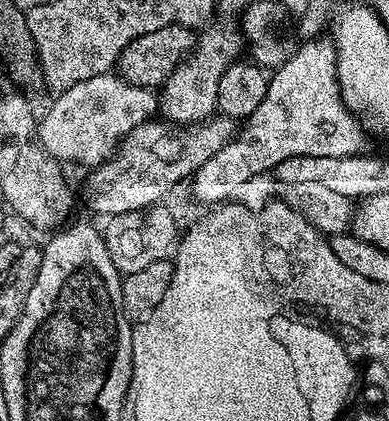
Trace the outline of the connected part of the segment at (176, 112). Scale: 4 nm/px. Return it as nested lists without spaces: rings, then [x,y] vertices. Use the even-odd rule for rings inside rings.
[[[210,25],[200,31],[193,53],[186,56],[177,65],[175,72],[171,72],[171,76],[160,87],[159,114],[162,119],[179,126],[189,126],[192,122],[204,122],[206,118],[212,118],[218,113],[219,76],[223,76],[223,72],[232,62],[238,61],[239,54],[237,54],[237,49],[240,48],[241,42],[243,46],[243,34],[238,27],[236,30],[233,26],[212,26]]]

